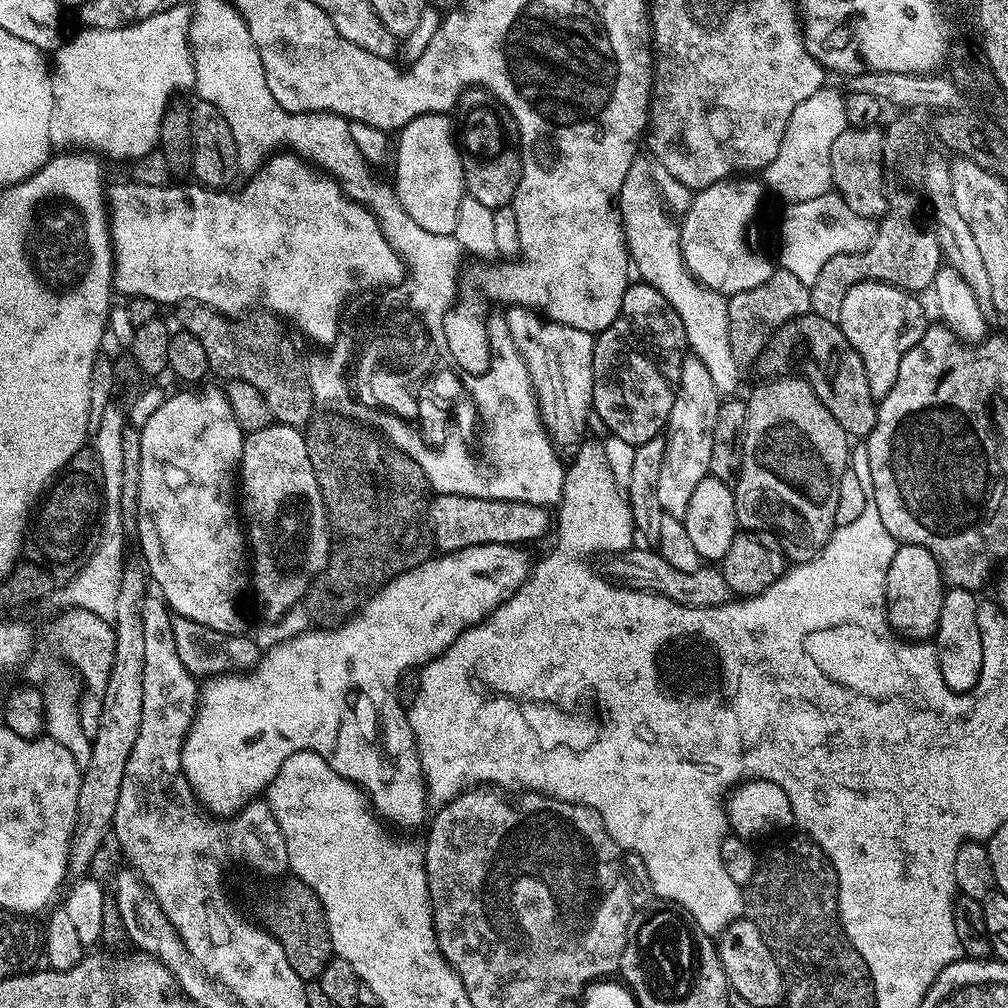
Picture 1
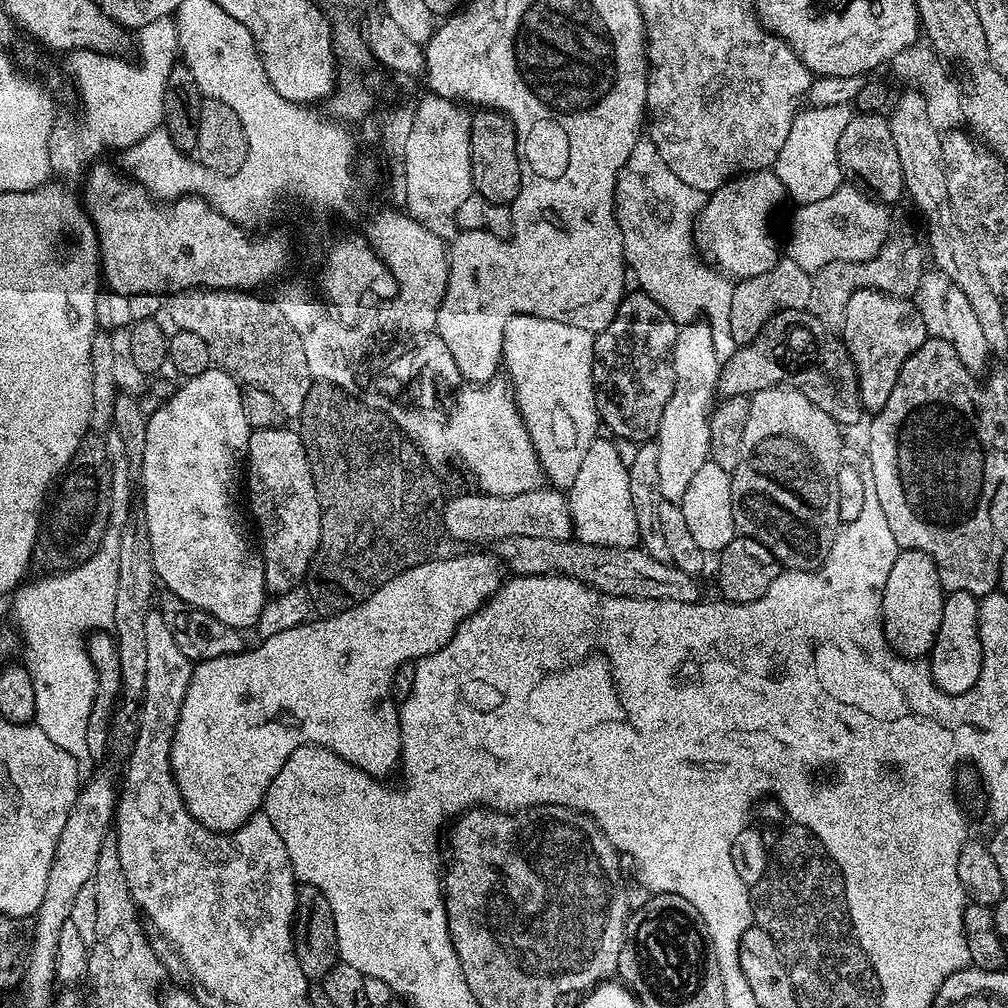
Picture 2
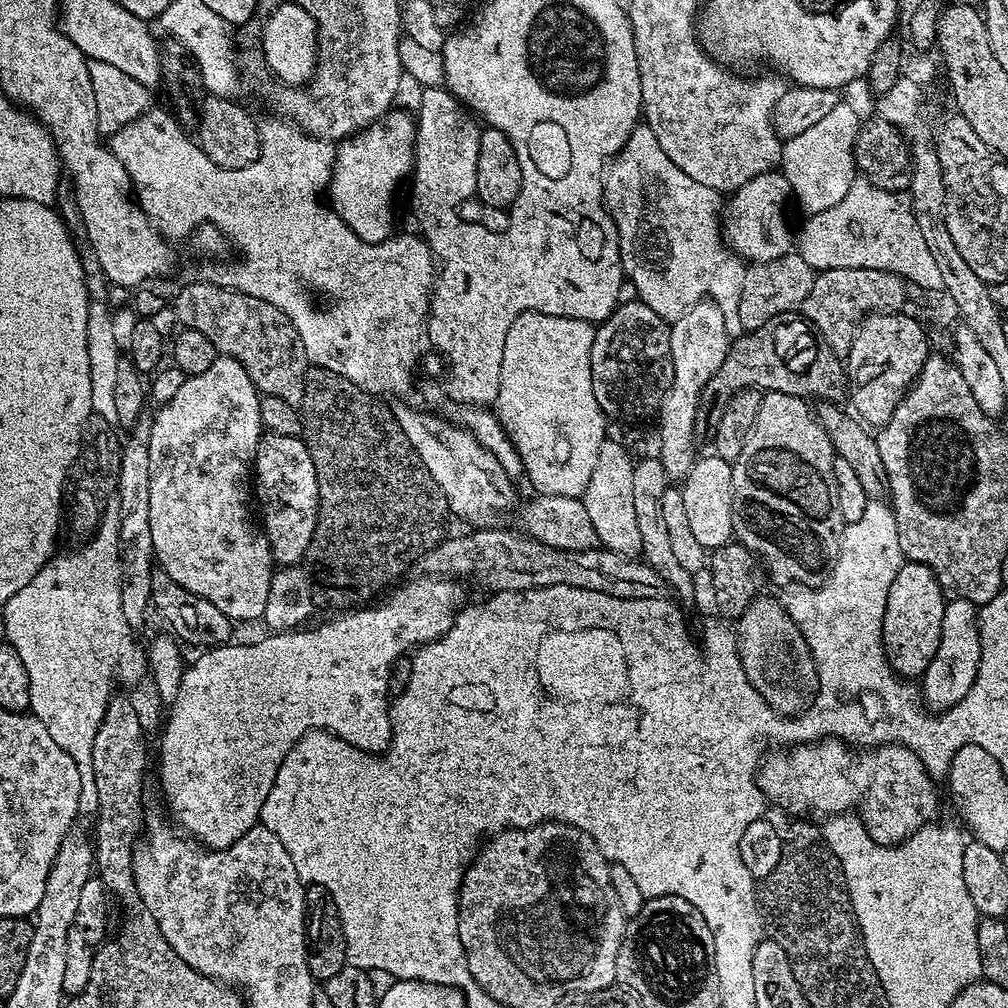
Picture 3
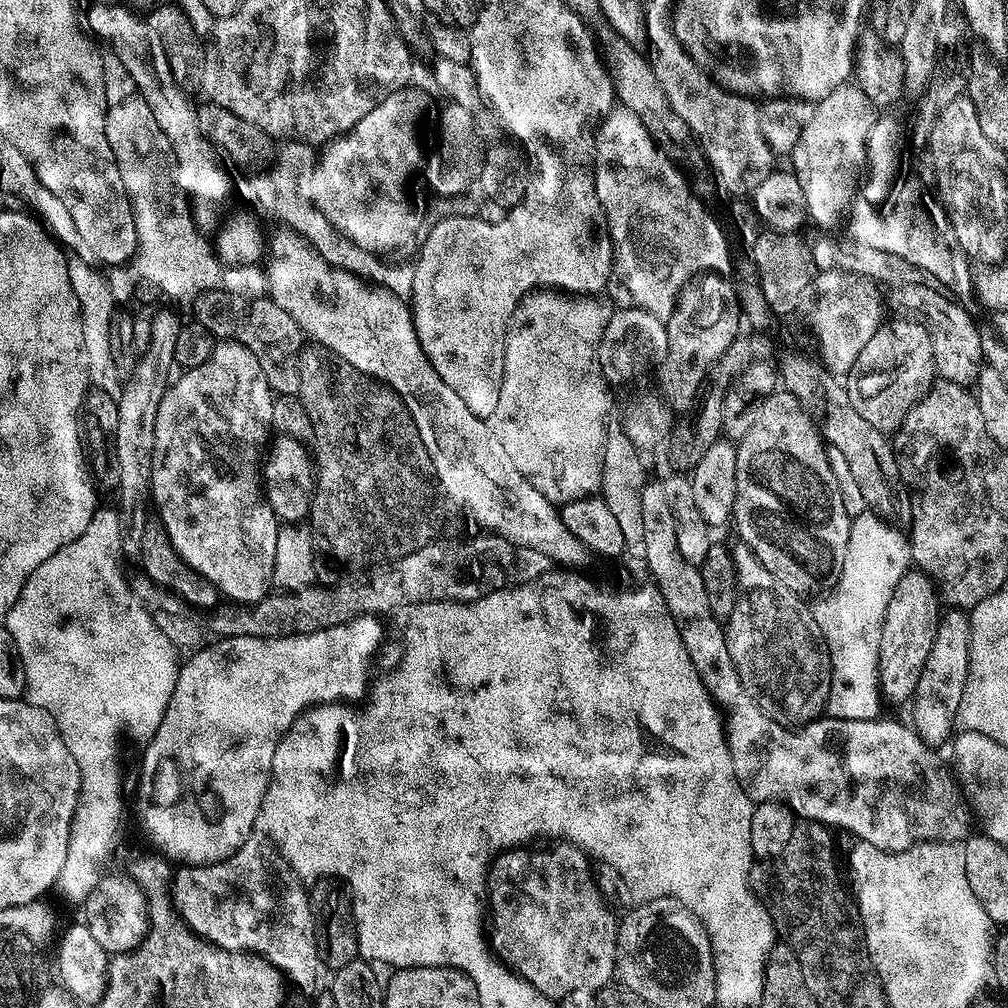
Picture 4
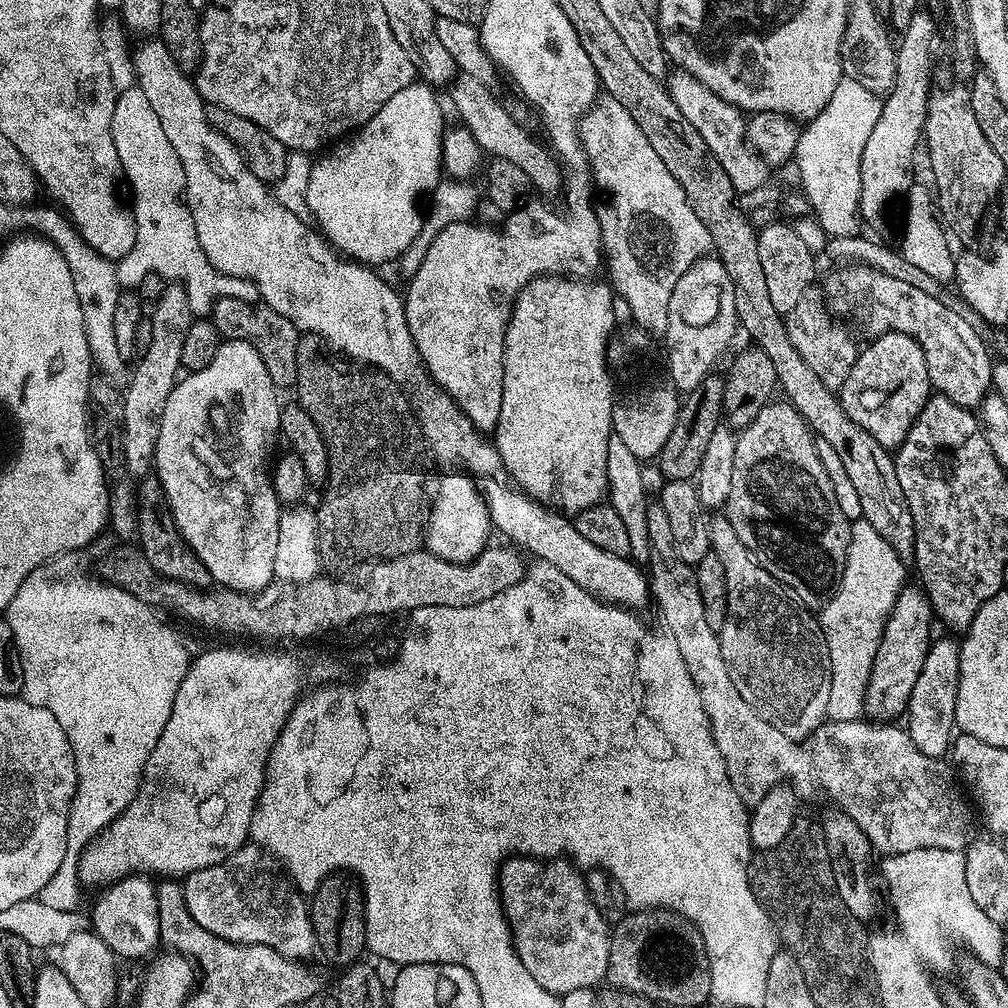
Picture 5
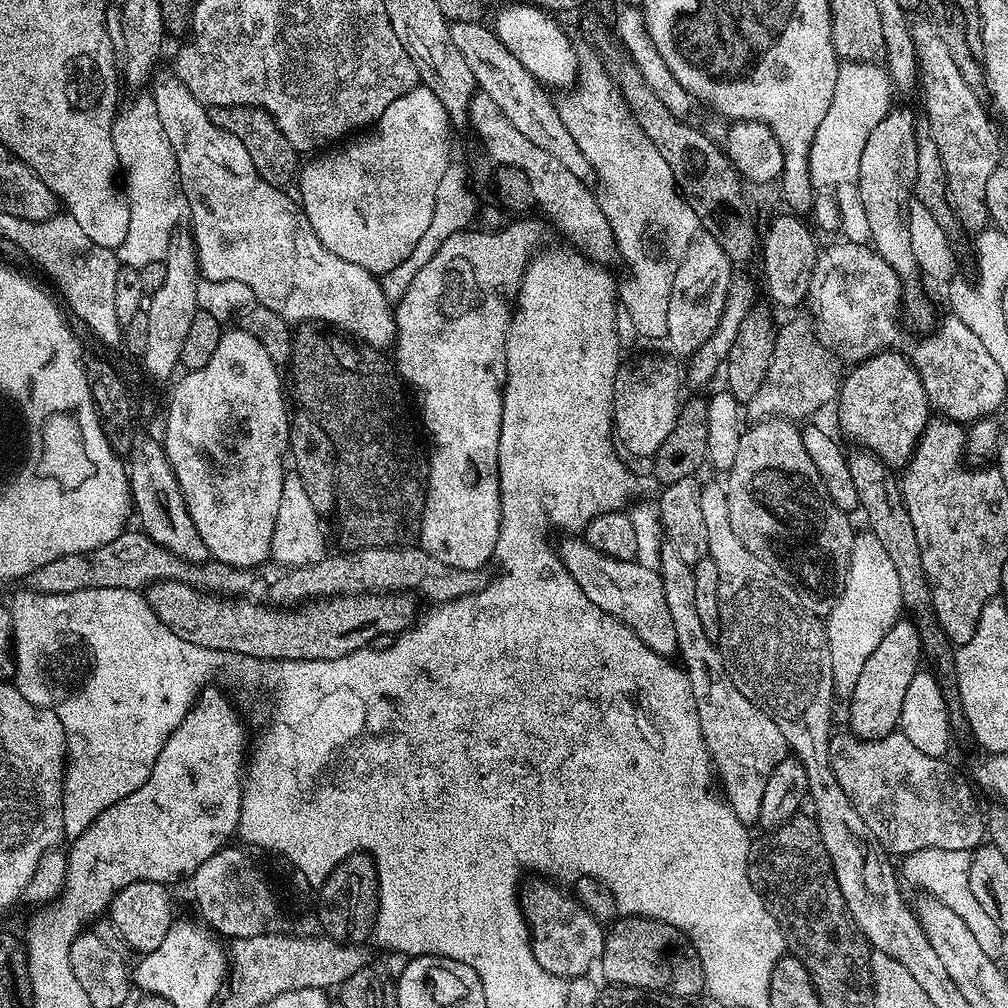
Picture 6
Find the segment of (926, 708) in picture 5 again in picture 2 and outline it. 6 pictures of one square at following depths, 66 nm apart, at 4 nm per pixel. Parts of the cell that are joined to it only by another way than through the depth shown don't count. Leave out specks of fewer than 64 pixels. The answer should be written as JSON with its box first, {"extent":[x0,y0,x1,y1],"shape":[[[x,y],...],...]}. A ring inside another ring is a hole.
{"extent":[928,591,984,696],"shape":[[[965,591],[949,592],[945,595],[942,624],[939,626],[938,638],[932,647],[928,660],[932,681],[944,693],[961,696],[969,692],[980,680],[984,667],[984,652],[981,650],[979,630],[979,599]]]}

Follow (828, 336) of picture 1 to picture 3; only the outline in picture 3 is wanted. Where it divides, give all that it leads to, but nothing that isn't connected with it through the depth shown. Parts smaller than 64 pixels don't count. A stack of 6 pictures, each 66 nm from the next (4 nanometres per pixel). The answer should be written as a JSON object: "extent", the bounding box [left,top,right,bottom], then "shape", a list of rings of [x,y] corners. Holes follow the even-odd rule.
{"extent":[694,311,850,437],"shape":[[[795,311],[780,313],[776,317],[770,318],[764,325],[758,326],[757,329],[745,331],[741,335],[737,340],[735,337],[731,341],[722,366],[718,366],[718,370],[712,375],[710,382],[706,382],[706,386],[702,390],[698,414],[694,422],[697,437],[711,437],[714,429],[718,426],[718,422],[722,422],[722,410],[726,410],[730,398],[744,388],[753,387],[757,383],[755,380],[760,380],[761,385],[759,384],[759,387],[764,392],[781,392],[782,394],[803,396],[835,404],[843,403],[847,399],[850,390],[850,378],[843,361],[838,357],[836,350],[829,346],[820,332],[803,315]]]}

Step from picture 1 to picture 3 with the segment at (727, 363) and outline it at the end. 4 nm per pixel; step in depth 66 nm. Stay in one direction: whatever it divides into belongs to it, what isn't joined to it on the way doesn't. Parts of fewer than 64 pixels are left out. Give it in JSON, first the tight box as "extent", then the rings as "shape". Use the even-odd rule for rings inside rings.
{"extent":[604,122,746,322],"shape":[[[644,122],[637,123],[615,164],[616,168],[609,167],[604,176],[604,202],[618,230],[620,265],[624,267],[626,279],[637,286],[640,303],[650,306],[654,314],[671,322],[682,318],[682,314],[686,314],[699,300],[709,296],[722,309],[725,320],[736,322],[746,264],[740,256],[729,251],[722,239],[722,224],[720,226],[716,221],[716,215],[722,212],[721,193],[682,174],[682,170],[666,158],[654,130]]]}

